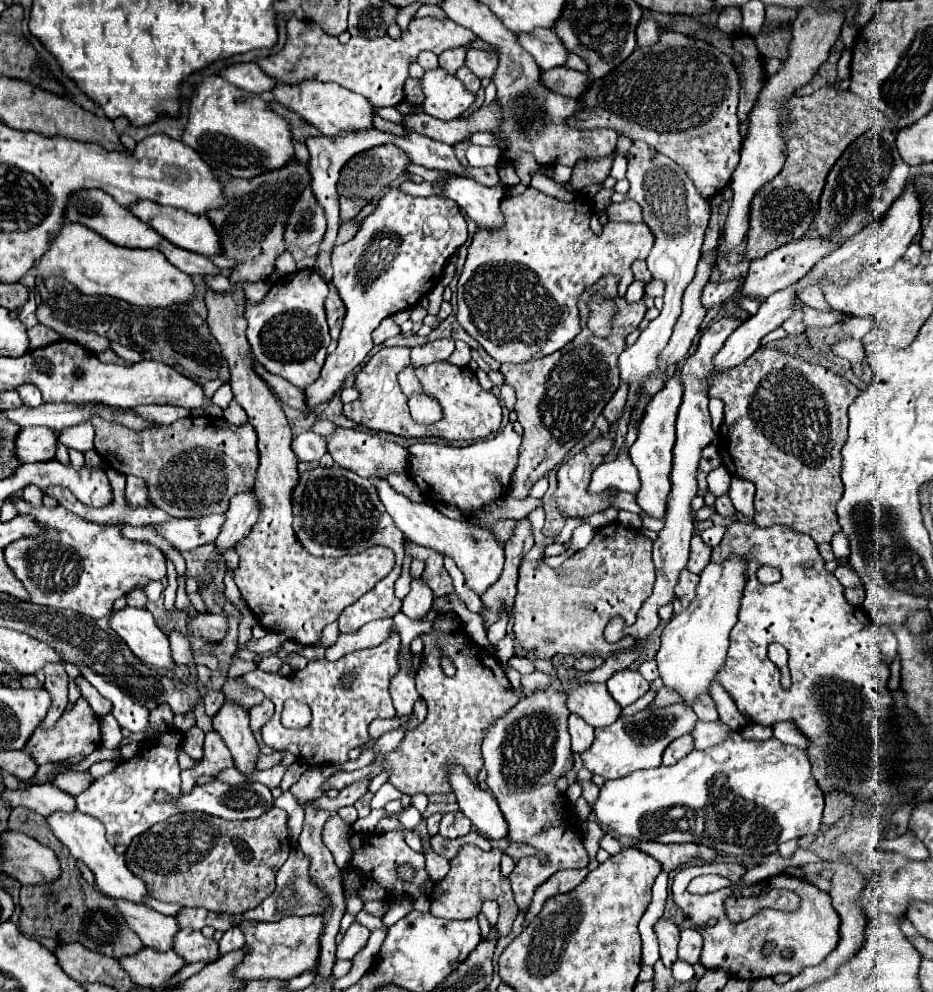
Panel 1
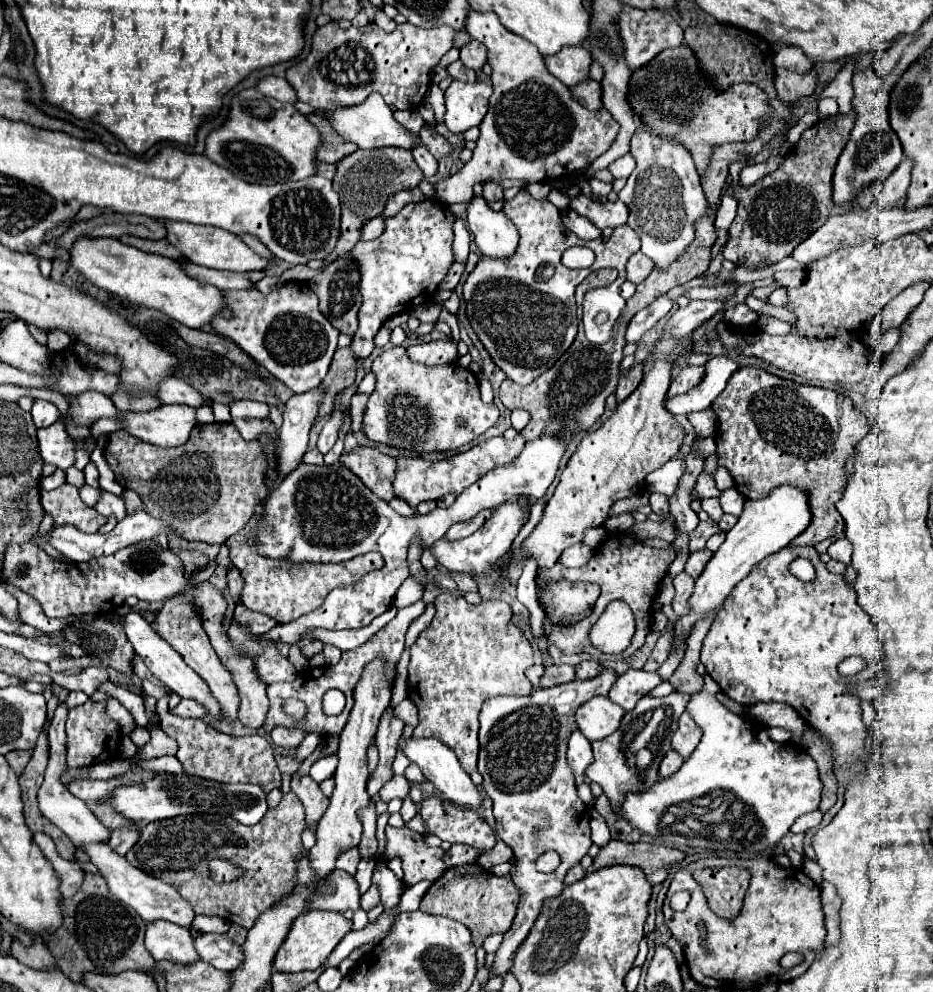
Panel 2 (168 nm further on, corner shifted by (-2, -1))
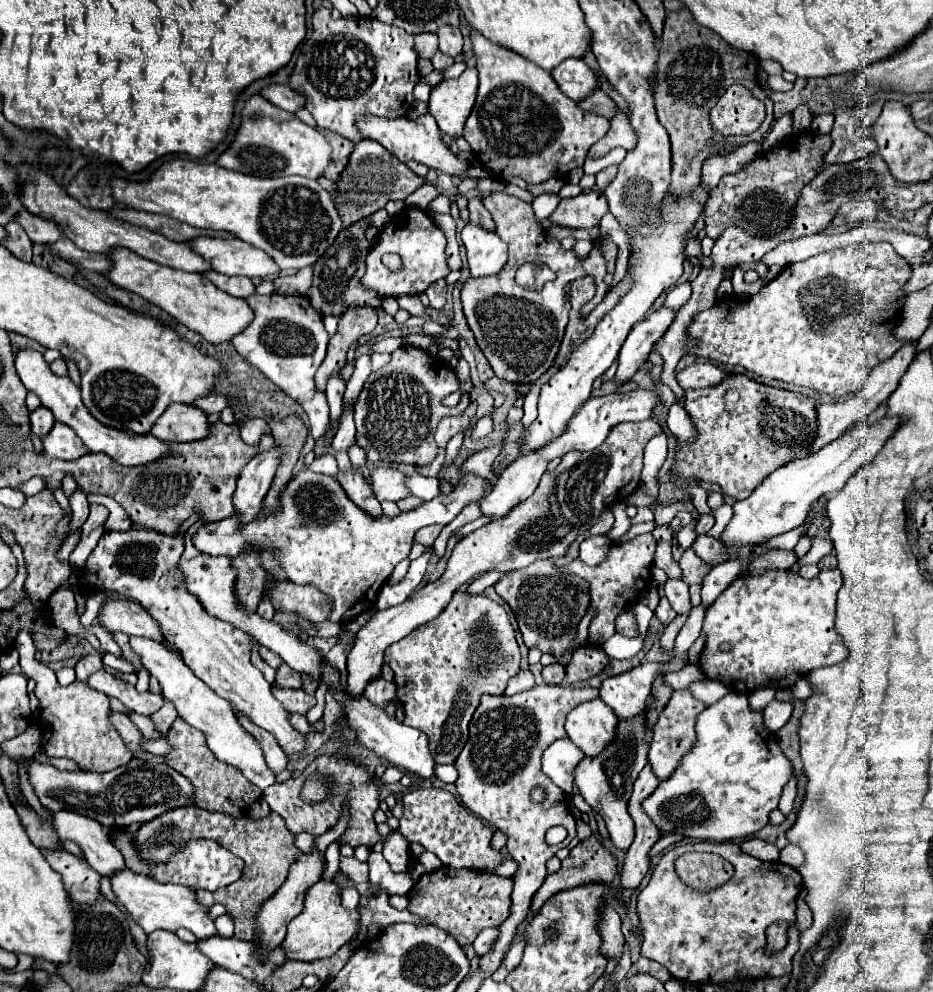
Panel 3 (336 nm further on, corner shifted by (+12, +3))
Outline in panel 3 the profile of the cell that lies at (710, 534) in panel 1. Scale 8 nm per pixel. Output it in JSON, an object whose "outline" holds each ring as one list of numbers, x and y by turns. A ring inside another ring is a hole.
{"outline":[[697,535,693,551,709,565,719,565,719,563,729,561,729,557,725,557,727,553,725,553,723,543,719,543,717,539,713,541,713,537,707,537,707,535]]}

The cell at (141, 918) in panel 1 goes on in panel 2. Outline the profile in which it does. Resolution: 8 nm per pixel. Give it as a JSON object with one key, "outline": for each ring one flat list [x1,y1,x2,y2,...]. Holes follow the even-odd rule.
{"outline":[[169,921,147,923,145,947,153,955,153,959,169,959,183,965,199,959,193,947,191,931]]}

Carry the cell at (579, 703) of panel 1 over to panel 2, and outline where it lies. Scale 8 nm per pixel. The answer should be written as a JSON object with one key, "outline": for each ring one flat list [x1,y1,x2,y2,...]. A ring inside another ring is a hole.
{"outline":[[597,695,577,709,575,721,581,733,589,741,595,741,595,739,605,739,607,735,617,731,623,715,625,715,623,707,613,703,607,695]]}

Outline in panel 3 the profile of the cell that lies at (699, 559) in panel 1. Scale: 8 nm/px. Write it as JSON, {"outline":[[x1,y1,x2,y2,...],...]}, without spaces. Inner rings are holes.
{"outline":[[687,549,679,561,679,567,683,569,683,581,687,585,701,585,703,577,709,573,705,563,695,555,693,549]]}

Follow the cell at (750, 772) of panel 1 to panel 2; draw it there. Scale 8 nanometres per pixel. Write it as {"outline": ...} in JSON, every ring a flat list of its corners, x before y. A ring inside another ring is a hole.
{"outline":[[705,675,703,689,693,693,687,703,687,713,703,729,703,741,671,777,659,779,643,793,627,793,623,805,619,807,619,817,625,819,633,829,651,835,653,839,657,837,671,843,673,847,713,853,731,851,739,857,757,857,773,851,801,815,819,809,823,785,819,781,817,763,803,747,799,749,791,743,771,741,765,725,753,723,751,727,749,721,721,705,715,699,715,693,717,683]]}

